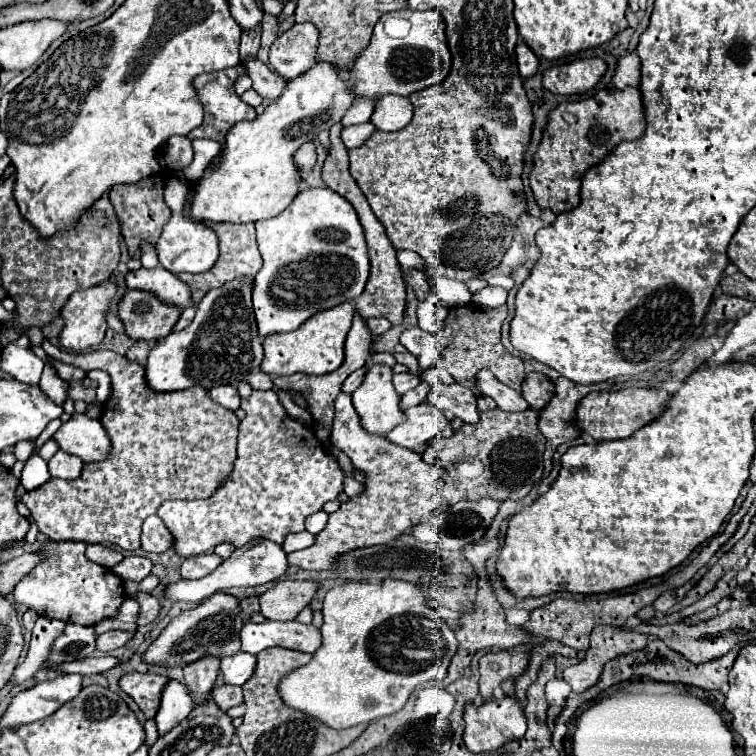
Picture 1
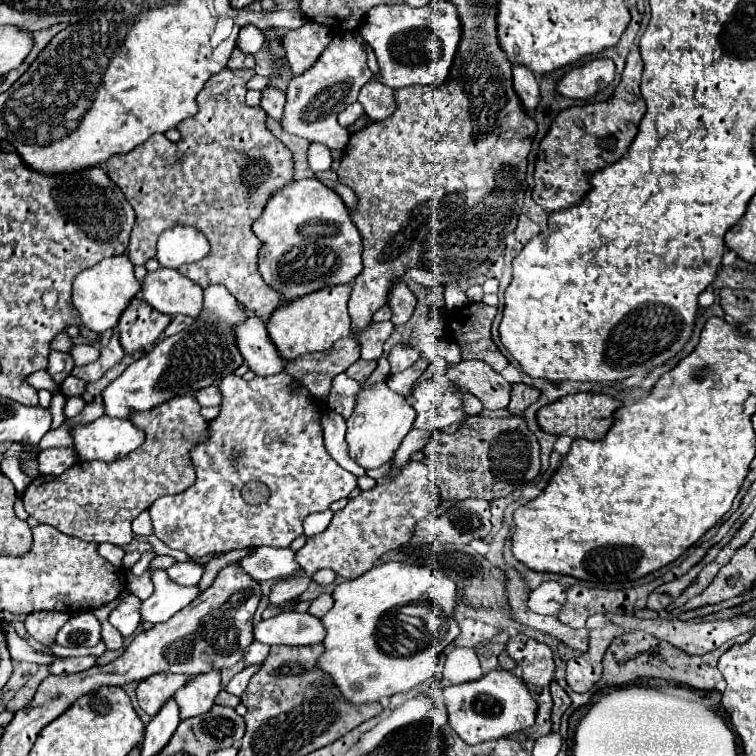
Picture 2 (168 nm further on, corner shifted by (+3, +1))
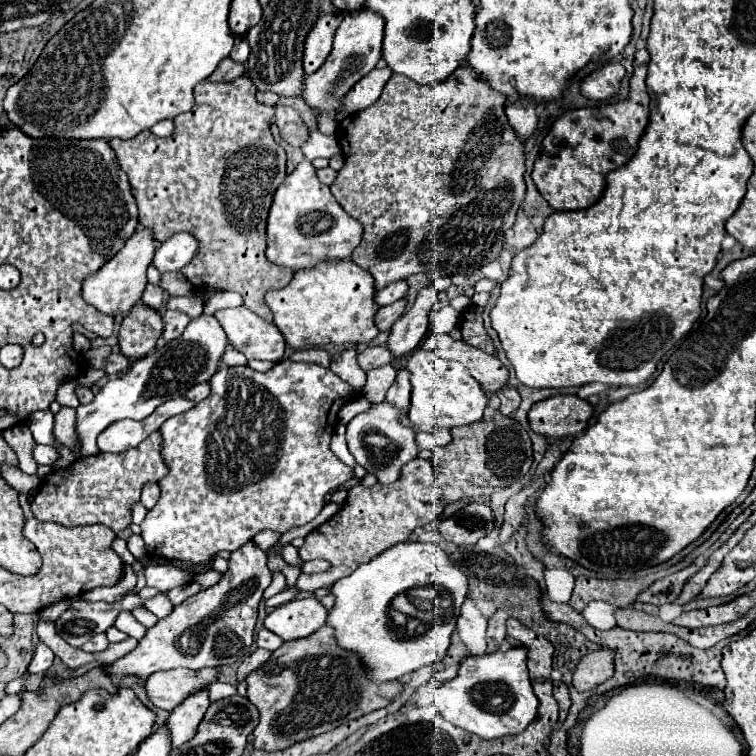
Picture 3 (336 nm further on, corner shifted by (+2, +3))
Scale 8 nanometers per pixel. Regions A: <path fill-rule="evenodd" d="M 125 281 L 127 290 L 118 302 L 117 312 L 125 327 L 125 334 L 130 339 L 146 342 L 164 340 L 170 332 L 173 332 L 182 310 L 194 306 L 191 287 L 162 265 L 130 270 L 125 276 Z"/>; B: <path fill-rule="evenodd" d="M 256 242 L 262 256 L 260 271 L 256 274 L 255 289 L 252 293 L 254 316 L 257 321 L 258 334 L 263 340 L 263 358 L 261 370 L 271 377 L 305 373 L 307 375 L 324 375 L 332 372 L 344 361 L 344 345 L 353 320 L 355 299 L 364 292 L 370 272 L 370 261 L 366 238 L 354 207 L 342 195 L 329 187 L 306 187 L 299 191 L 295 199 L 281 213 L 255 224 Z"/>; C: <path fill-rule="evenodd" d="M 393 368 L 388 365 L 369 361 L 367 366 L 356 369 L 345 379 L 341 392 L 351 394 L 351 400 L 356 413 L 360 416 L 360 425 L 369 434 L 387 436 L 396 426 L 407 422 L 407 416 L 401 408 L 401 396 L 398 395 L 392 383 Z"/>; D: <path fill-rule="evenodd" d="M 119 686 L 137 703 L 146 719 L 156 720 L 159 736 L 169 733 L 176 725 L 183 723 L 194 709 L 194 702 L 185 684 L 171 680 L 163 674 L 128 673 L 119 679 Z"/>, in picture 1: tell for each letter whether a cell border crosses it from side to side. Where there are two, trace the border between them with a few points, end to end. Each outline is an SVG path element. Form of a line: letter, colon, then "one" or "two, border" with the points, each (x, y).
A: two, border (127, 290), (146, 290), (166, 305), (173, 305), (181, 310)
B: two, border (353, 303), (346, 300), (324, 308), (312, 314), (297, 328), (272, 332), (262, 339)
C: two, border (367, 365), (367, 370), (361, 383), (350, 393)
D: two, border (170, 679), (162, 689), (159, 706), (153, 716), (154, 718)

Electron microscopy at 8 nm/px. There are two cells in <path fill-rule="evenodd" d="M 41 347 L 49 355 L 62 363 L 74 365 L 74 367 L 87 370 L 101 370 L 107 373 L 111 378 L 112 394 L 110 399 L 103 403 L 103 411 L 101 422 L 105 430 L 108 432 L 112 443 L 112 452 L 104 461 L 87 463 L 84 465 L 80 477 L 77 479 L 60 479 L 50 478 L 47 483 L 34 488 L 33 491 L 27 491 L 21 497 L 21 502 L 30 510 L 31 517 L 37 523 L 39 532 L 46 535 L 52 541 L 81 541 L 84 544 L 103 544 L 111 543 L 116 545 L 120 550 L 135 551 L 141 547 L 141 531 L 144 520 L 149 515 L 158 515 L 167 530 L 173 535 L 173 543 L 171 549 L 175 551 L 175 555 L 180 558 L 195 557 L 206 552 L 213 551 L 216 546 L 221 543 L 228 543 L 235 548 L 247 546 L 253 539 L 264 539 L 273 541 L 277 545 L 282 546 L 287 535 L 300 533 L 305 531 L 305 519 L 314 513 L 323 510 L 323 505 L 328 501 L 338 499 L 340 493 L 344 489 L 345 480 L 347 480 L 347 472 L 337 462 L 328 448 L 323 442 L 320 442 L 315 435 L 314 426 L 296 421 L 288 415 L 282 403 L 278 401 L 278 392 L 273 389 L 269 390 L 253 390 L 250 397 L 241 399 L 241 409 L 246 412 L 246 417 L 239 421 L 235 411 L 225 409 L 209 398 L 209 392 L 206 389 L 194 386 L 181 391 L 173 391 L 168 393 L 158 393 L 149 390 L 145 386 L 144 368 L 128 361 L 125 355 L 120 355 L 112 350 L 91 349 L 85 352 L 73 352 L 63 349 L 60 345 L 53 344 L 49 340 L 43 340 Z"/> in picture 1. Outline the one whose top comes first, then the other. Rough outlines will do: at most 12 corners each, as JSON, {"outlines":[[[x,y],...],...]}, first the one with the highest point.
{"outlines":[[[112,350],[112,452],[21,502],[52,541],[141,547],[169,500],[232,472],[239,418],[194,386],[158,393]],[[273,389],[241,399],[232,472],[155,515],[180,558],[282,546],[347,472]]]}

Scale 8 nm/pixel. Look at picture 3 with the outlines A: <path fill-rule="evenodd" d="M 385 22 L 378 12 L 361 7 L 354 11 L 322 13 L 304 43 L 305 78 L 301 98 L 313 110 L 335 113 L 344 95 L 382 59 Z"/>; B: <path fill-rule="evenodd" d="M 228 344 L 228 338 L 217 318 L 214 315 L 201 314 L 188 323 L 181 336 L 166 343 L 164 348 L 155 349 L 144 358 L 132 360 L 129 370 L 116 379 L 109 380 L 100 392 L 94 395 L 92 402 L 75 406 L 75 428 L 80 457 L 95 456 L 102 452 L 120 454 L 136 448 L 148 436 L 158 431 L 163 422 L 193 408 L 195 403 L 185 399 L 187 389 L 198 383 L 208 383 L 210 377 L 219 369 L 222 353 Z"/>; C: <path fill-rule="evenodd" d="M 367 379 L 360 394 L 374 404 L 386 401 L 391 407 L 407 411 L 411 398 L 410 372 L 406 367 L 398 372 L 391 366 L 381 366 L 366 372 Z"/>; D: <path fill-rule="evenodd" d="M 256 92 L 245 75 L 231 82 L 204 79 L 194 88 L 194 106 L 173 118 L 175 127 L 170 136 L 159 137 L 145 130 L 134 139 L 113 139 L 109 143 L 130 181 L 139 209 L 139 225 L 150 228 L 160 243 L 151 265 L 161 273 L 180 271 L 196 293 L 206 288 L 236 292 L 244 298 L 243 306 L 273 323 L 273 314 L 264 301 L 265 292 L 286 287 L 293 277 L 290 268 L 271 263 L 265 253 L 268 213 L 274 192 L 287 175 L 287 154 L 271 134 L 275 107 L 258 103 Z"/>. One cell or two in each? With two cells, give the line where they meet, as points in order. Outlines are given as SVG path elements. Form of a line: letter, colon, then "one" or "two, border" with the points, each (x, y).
A: two, border (343, 12), (341, 21), (334, 32), (332, 47), (325, 60), (316, 71), (305, 75)
B: two, border (184, 398), (167, 399), (141, 419), (113, 421), (97, 436), (100, 452)
C: two, border (397, 372), (385, 393), (385, 400)
D: two, border (160, 244), (182, 230), (193, 235), (198, 245), (197, 250), (180, 270)

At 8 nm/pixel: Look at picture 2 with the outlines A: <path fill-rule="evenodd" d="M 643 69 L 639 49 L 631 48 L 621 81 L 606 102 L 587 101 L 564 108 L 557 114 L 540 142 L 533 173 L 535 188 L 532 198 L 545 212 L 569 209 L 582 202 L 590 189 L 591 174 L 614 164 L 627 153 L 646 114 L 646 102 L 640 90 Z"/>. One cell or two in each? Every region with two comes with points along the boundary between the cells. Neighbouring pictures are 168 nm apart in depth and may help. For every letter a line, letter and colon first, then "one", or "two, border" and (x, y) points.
A: one

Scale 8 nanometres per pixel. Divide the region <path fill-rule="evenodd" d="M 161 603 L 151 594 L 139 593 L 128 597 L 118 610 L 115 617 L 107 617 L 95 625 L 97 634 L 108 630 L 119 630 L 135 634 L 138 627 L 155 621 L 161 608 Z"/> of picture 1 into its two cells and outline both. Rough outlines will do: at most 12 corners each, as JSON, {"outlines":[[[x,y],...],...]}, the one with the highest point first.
{"outlines":[[[151,594],[134,596],[140,603],[137,625],[155,621],[161,603]],[[128,597],[115,617],[95,625],[95,632],[119,630],[135,634],[139,601]]]}

